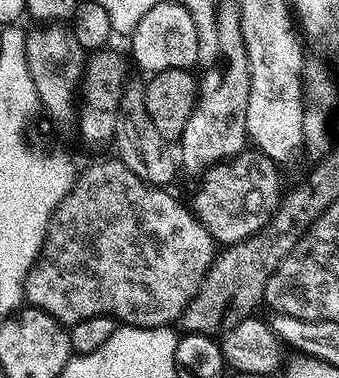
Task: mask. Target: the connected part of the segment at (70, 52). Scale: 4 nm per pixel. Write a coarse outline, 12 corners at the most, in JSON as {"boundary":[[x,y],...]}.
{"boundary":[[71,29],[27,31],[26,64],[54,125],[78,118],[86,52]]}

